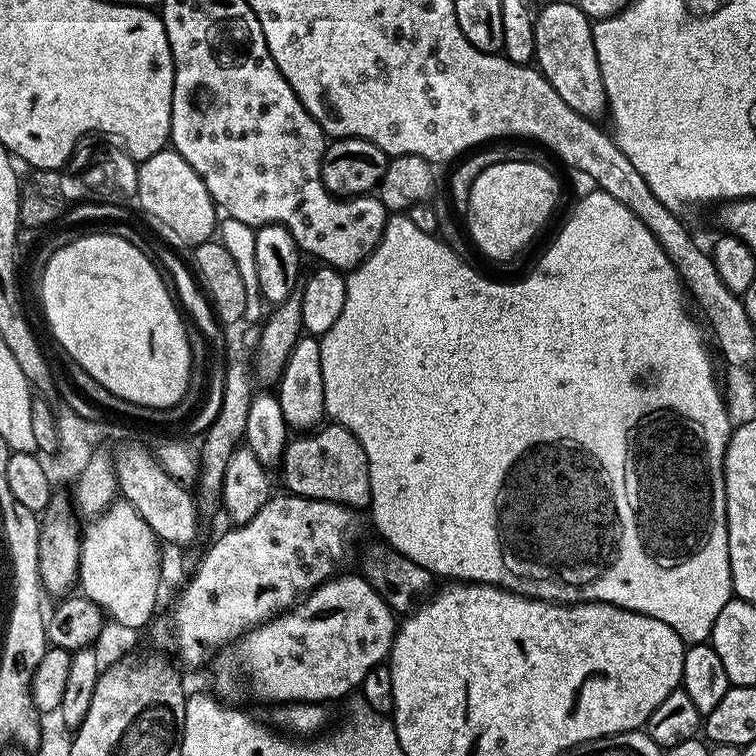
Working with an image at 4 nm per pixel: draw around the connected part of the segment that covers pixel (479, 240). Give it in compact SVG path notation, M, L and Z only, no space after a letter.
M529 160L498 162L474 178L466 209L467 235L488 256L512 256L516 248L526 247L539 234L540 227L551 218L559 196L560 184L548 166Z

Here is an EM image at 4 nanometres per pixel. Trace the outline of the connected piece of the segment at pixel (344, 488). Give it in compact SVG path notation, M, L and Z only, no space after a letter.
M335 422L325 423L307 434L289 439L284 445L284 457L278 471L289 493L311 500L325 500L343 504L345 508L367 509L372 502L370 494L370 470L366 462L366 450L354 438L350 430Z

